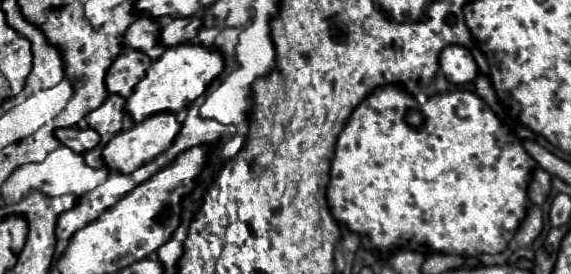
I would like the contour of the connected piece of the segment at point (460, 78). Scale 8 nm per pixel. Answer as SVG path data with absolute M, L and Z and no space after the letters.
M452 44L440 52L440 68L444 76L454 84L472 82L478 76L478 66L468 48Z

